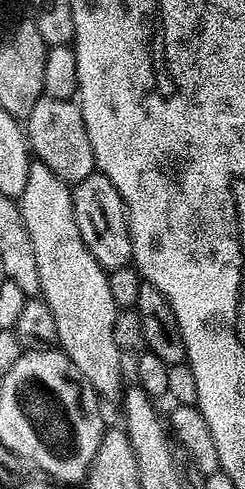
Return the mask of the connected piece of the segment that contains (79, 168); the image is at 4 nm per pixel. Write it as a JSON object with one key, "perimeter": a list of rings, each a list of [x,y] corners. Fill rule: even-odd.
{"perimeter":[[[40,98],[26,120],[26,133],[31,153],[63,182],[81,182],[96,170],[94,148],[90,148],[90,136],[86,136],[86,120],[82,120],[79,105],[73,99]]]}

